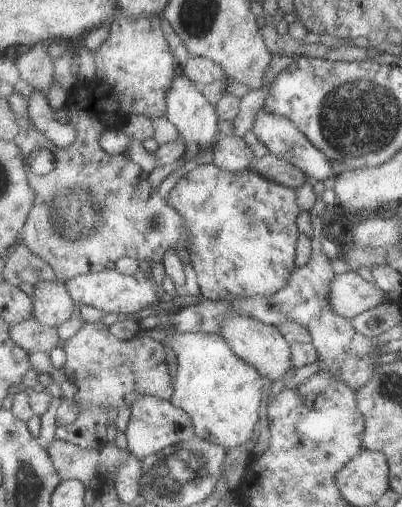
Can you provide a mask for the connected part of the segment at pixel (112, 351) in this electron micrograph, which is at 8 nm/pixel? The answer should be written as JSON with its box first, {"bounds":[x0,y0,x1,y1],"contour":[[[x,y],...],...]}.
{"bounds":[65,320,176,412],"contour":[[[101,320],[98,323],[85,323],[79,332],[70,339],[66,344],[68,354],[68,363],[66,364],[65,372],[68,374],[69,380],[75,382],[79,387],[79,394],[76,398],[77,402],[82,406],[82,412],[85,409],[94,409],[95,407],[103,407],[107,412],[113,406],[119,408],[130,404],[135,405],[137,401],[149,395],[155,395],[159,398],[164,398],[166,401],[172,401],[176,392],[175,385],[173,386],[173,378],[169,371],[169,362],[167,362],[167,348],[150,338],[145,332],[138,333],[133,339],[119,340],[106,323],[106,320]]]}

